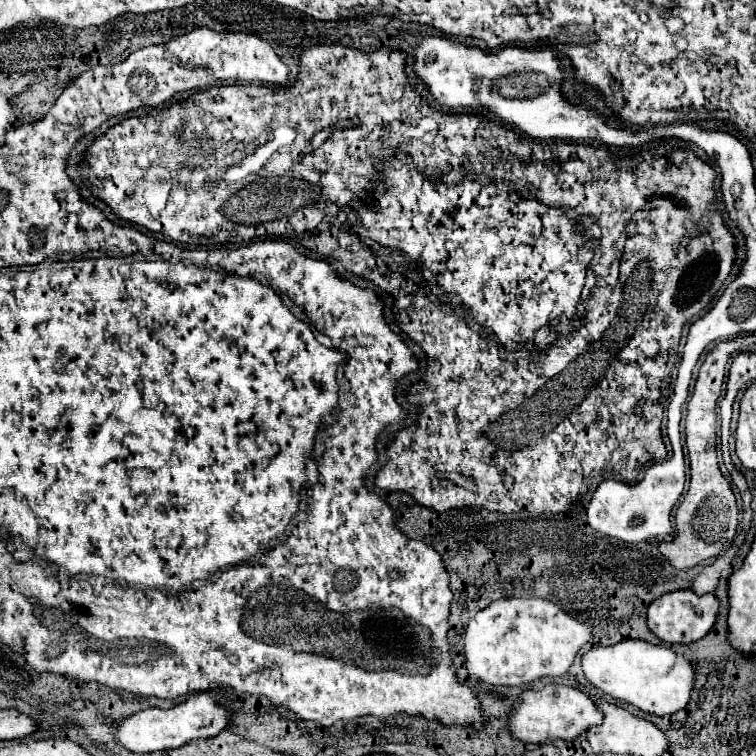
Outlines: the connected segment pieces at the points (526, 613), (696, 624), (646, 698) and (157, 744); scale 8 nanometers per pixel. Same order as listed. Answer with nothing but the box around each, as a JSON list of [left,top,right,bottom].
[[462,599,592,685],[646,589,718,645],[582,639,694,715],[114,693,230,755]]

